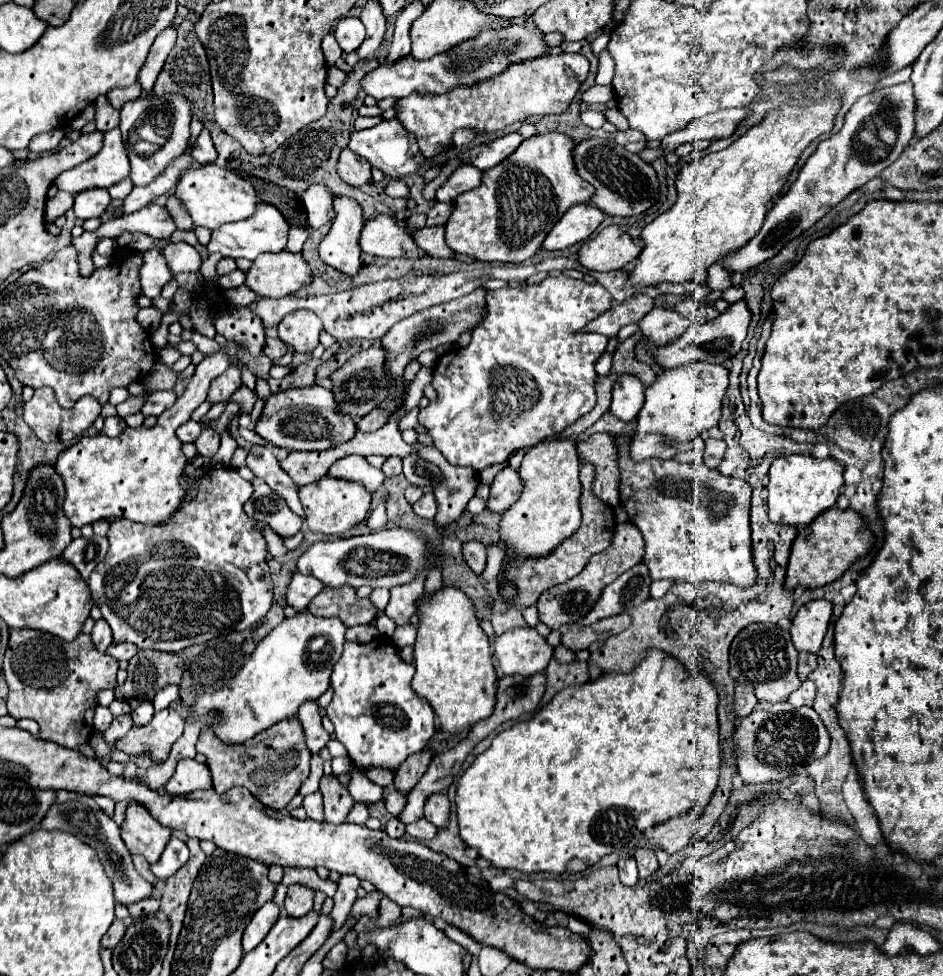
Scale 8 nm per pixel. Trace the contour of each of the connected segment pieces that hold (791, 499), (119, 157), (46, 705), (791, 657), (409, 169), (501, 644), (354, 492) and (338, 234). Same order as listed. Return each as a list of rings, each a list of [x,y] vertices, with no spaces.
[[[780,456],[772,462],[768,472],[768,516],[776,524],[788,524],[788,526],[808,526],[820,512],[832,508],[840,496],[840,488],[844,484],[842,478],[844,468],[834,458],[814,458],[814,456]]]
[[[118,128],[104,134],[104,148],[90,160],[56,178],[56,188],[64,192],[82,192],[82,188],[110,188],[130,176],[130,162]]]
[[[12,628],[4,656],[4,676],[10,688],[8,714],[16,720],[32,718],[40,724],[40,738],[66,748],[78,748],[94,732],[92,718],[96,692],[116,688],[118,660],[98,652],[88,634],[80,632],[76,640],[66,642],[48,632],[32,628]]]
[[[750,624],[746,626],[730,646],[730,676],[750,686],[758,700],[780,702],[786,700],[802,682],[796,676],[798,650],[794,648],[790,634],[778,626]]]
[[[392,118],[392,120],[384,120],[368,130],[360,130],[360,132],[352,132],[350,134],[350,142],[348,148],[352,152],[356,152],[358,156],[366,158],[372,168],[382,170],[388,178],[402,178],[406,174],[416,172],[422,164],[426,164],[428,160],[424,156],[420,156],[420,150],[416,146],[416,140],[410,132],[406,132],[400,124],[400,120]]]
[[[524,626],[524,628],[512,628],[496,638],[494,642],[496,658],[500,662],[502,674],[522,674],[532,676],[536,672],[542,672],[550,658],[554,648],[542,638],[536,628]]]
[[[332,476],[318,480],[318,484],[302,486],[298,490],[298,496],[306,512],[306,528],[310,532],[336,534],[336,536],[344,534],[346,530],[362,522],[370,510],[370,500],[372,500],[372,492],[366,486],[342,478],[332,478]]]
[[[346,196],[334,198],[336,218],[330,232],[322,238],[318,246],[320,260],[330,268],[354,276],[362,268],[362,250],[358,244],[360,228],[364,224],[362,208],[356,200]]]

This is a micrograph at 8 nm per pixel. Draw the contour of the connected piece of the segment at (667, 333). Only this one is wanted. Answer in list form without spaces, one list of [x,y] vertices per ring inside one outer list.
[[[652,308],[640,322],[638,328],[642,336],[648,338],[650,344],[668,344],[670,340],[678,338],[686,328],[690,326],[690,320],[676,310],[666,308]]]

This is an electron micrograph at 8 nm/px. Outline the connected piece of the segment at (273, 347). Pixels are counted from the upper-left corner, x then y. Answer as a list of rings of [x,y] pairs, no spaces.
[[[266,338],[266,344],[264,344],[264,350],[262,350],[270,360],[274,358],[280,358],[288,352],[288,346],[282,344],[280,338]]]

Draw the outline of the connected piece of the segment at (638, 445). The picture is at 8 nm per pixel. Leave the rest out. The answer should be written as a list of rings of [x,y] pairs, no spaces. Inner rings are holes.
[[[692,362],[686,366],[678,366],[672,370],[664,370],[656,376],[656,382],[646,388],[646,398],[642,410],[636,416],[636,432],[630,436],[630,458],[634,462],[646,458],[674,458],[680,444],[686,444],[700,436],[702,432],[718,426],[722,416],[722,398],[728,388],[728,370],[720,364],[710,362]]]

